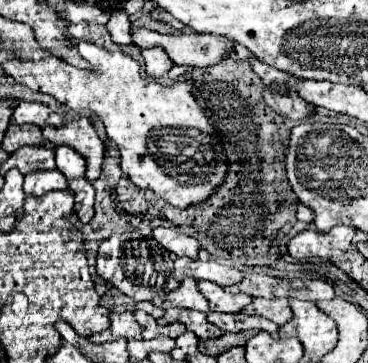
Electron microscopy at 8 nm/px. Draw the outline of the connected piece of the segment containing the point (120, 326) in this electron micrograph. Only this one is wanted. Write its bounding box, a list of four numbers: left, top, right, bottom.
[89,312,141,342]

